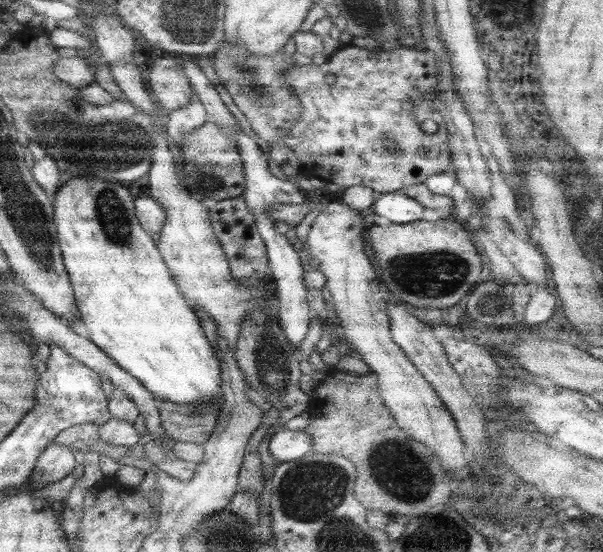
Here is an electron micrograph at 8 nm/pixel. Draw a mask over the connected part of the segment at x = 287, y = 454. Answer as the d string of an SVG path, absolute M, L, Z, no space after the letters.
M281 429L271 436L268 448L276 464L292 462L313 453L312 437L308 430Z

